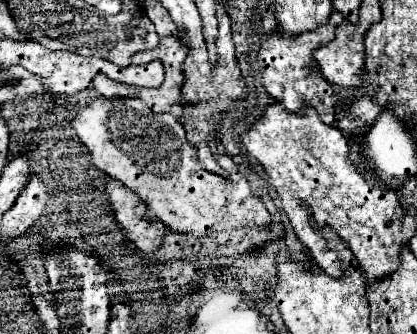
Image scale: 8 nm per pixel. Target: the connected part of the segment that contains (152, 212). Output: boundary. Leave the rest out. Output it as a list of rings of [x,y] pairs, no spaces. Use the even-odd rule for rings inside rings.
[[[99,96],[91,104],[79,108],[71,124],[79,140],[87,146],[93,164],[135,194],[139,192],[141,202],[147,206],[147,218],[159,218],[175,232],[207,236],[217,228],[267,226],[271,222],[263,202],[251,194],[249,182],[239,174],[235,162],[219,154],[215,140],[209,148],[217,164],[229,174],[227,178],[199,168],[179,120],[171,114],[149,110],[141,98]],[[187,154],[191,154],[191,170],[187,170]]]

